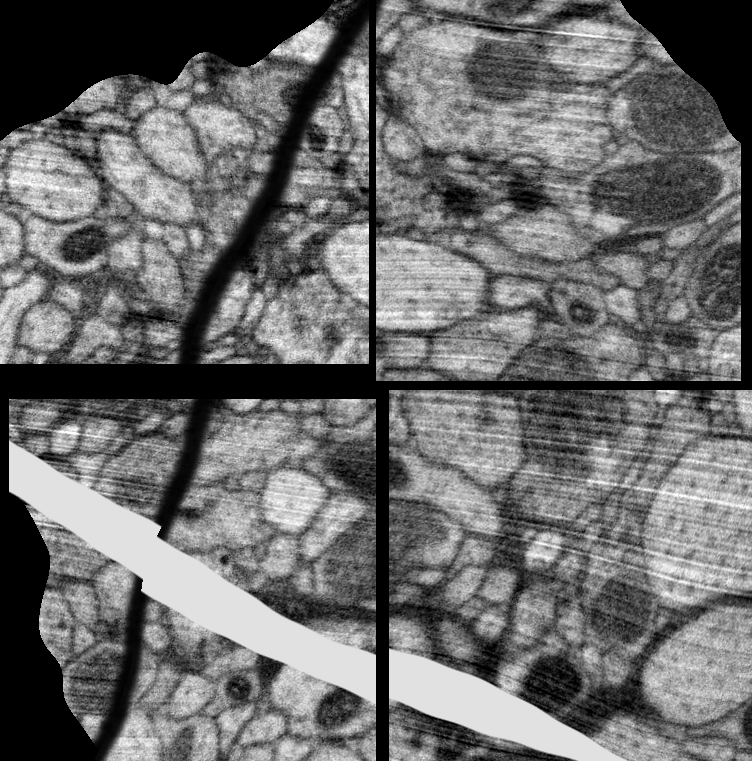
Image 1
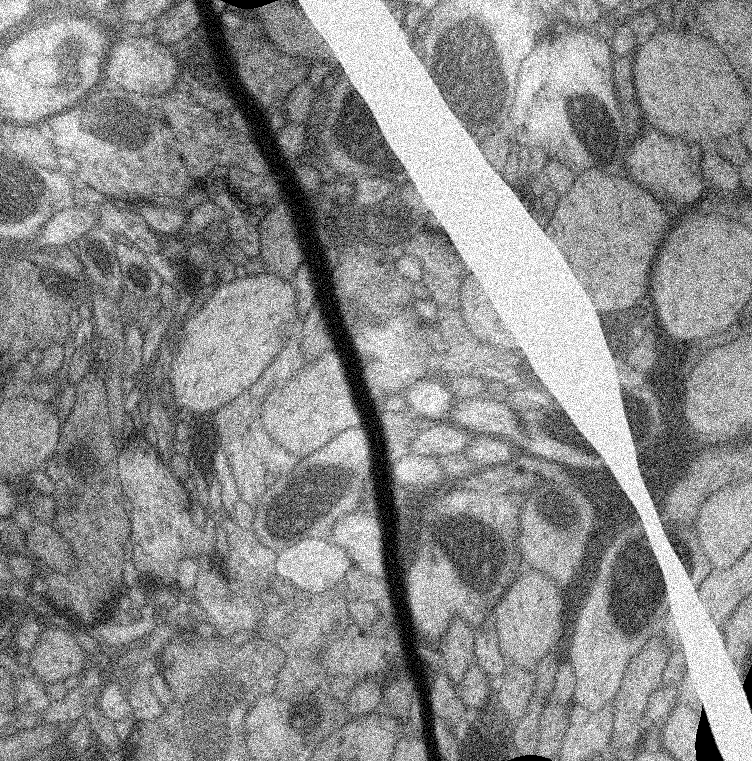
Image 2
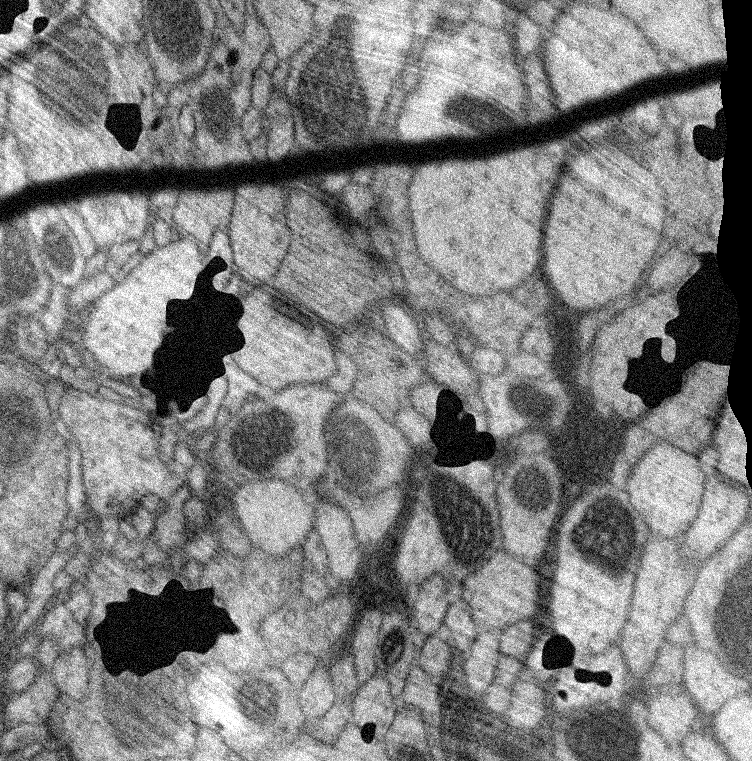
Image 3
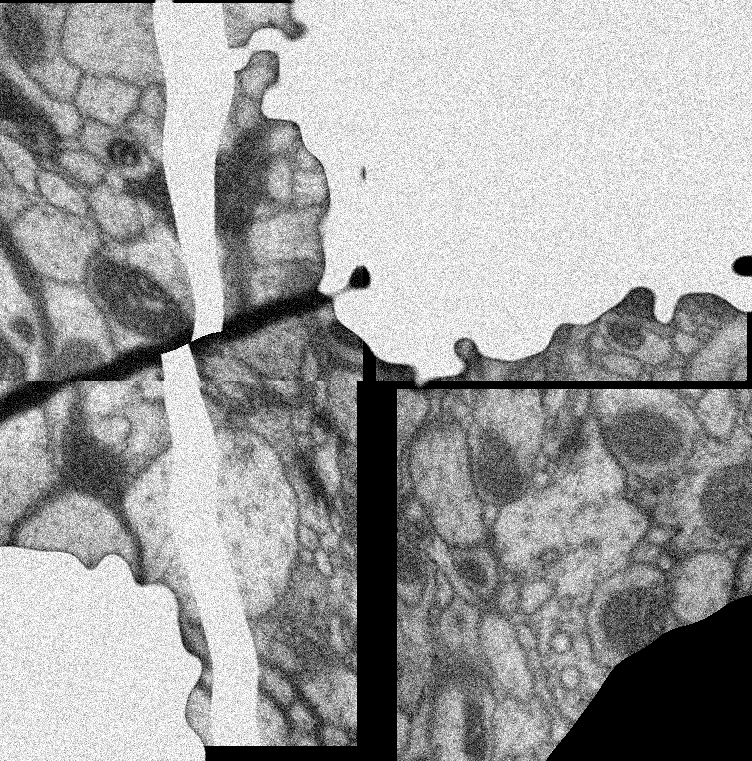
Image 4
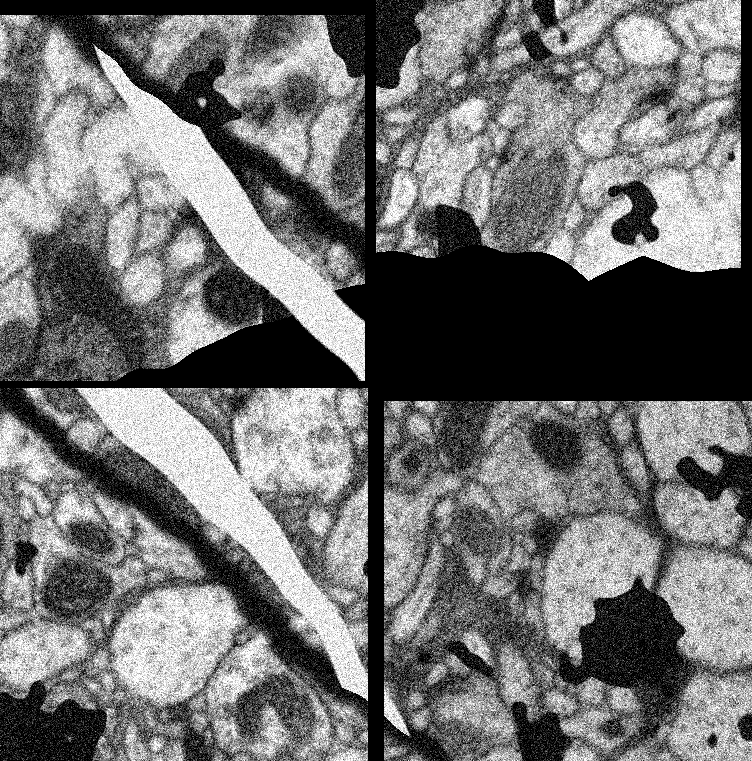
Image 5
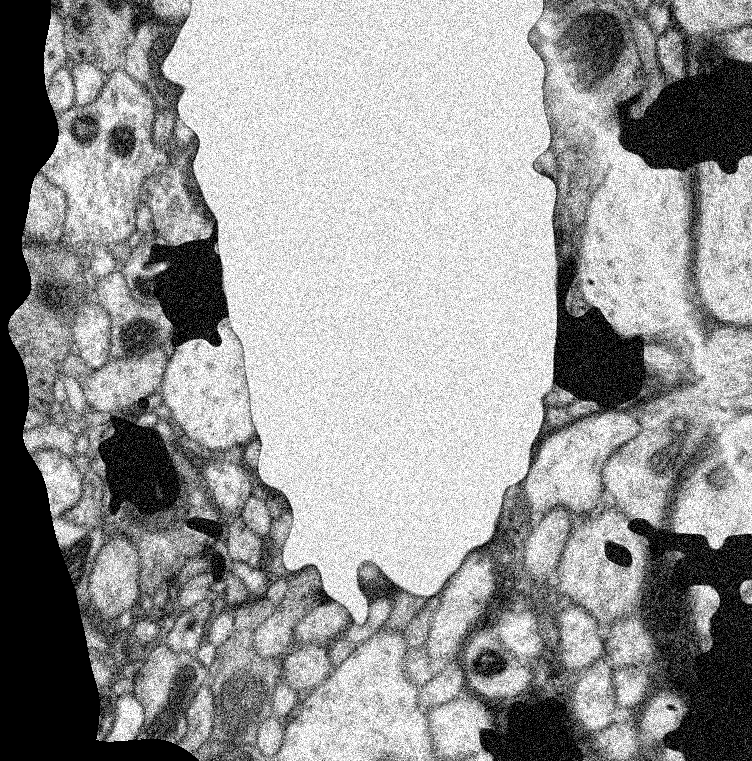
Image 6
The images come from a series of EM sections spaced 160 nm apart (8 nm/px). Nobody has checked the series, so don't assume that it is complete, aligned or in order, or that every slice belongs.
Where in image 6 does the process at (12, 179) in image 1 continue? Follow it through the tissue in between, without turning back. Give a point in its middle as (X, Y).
(52, 486)

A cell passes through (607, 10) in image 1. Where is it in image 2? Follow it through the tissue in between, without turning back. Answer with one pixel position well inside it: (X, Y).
(152, 0)

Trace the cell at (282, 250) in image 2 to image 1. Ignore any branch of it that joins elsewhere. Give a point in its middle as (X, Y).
(542, 233)

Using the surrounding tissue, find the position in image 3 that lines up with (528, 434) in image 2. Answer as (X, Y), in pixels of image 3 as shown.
(509, 416)

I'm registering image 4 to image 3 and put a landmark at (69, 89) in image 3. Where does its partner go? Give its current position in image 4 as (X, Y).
(732, 489)

